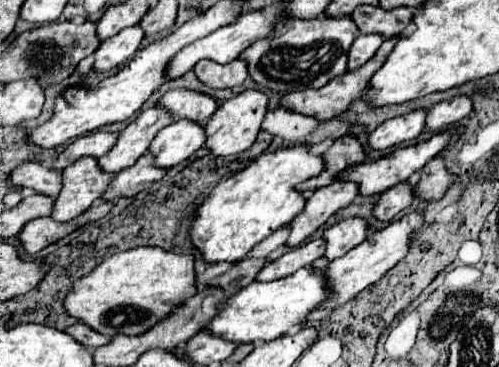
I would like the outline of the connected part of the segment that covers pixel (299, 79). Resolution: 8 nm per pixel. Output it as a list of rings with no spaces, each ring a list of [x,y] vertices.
[[[313,17],[313,19],[287,19],[271,39],[259,39],[241,53],[249,65],[249,75],[265,89],[279,93],[293,93],[303,89],[319,89],[329,79],[347,71],[347,57],[353,39],[357,39],[357,25],[351,17]]]

